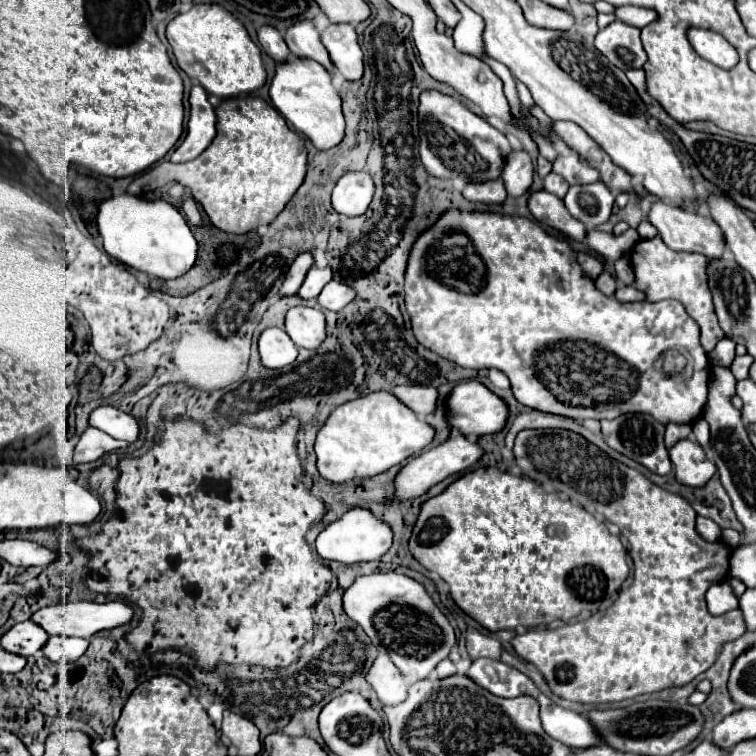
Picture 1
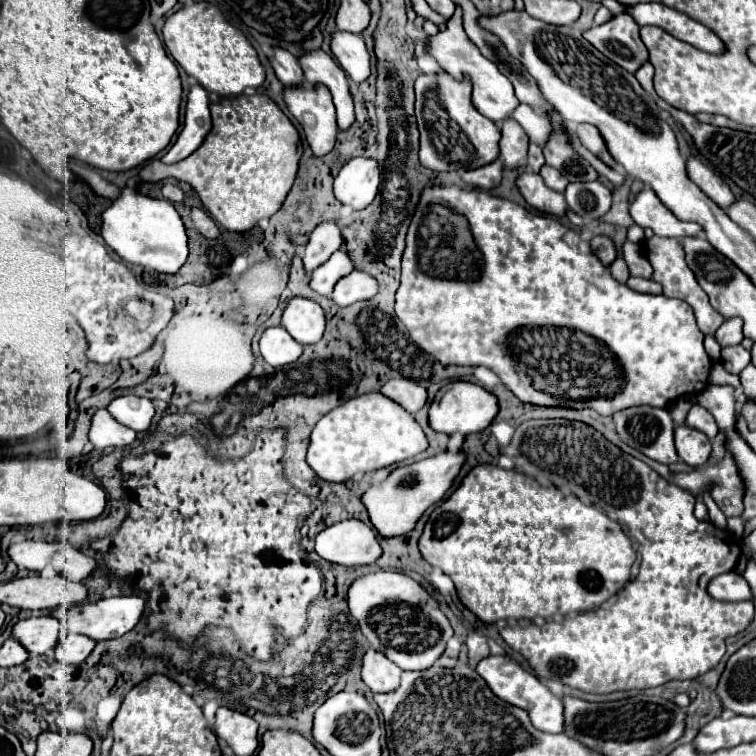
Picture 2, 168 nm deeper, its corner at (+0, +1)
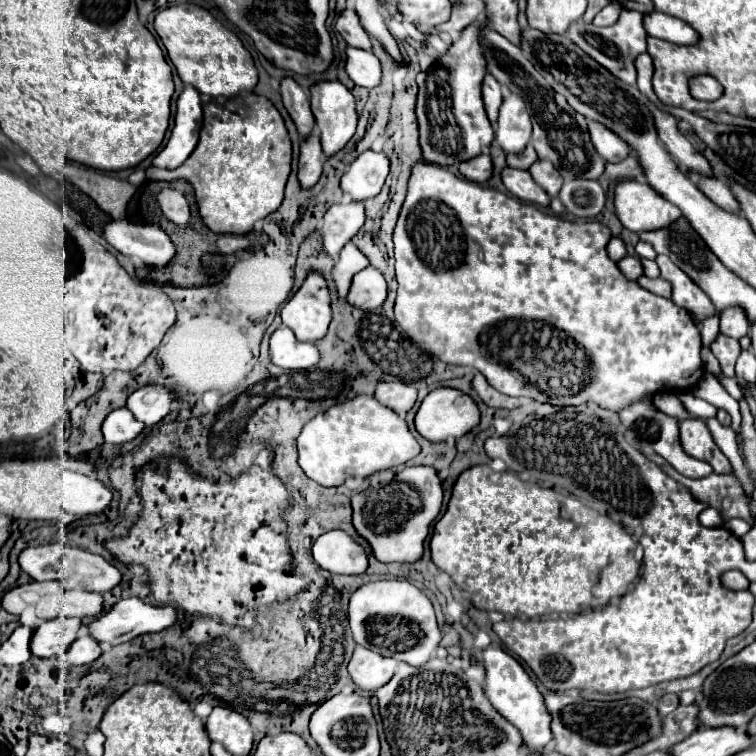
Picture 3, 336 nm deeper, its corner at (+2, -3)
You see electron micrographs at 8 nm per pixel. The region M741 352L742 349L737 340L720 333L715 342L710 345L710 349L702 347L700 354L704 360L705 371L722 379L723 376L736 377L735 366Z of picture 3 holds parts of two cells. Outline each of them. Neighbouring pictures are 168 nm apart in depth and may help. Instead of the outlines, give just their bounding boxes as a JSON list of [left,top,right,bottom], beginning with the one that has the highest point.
[[710,333,742,378],[700,347,724,379]]

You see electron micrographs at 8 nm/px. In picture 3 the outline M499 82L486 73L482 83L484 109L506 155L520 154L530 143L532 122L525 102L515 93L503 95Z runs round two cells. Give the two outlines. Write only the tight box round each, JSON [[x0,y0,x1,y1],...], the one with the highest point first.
[[482,73,504,128],[495,93,532,155]]

